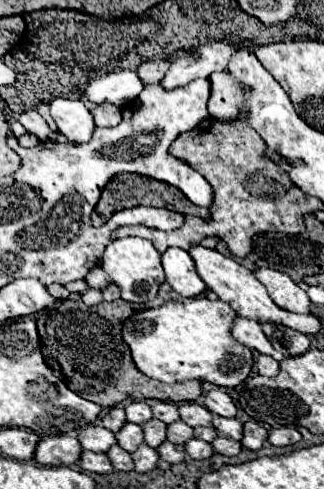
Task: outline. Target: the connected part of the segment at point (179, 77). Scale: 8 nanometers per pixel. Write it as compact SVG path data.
M209 40L205 44L199 44L197 48L191 48L191 54L175 58L167 76L161 80L161 84L165 88L179 88L189 84L191 80L207 78L217 70L225 70L229 58L237 50L239 46L219 42L219 40Z

